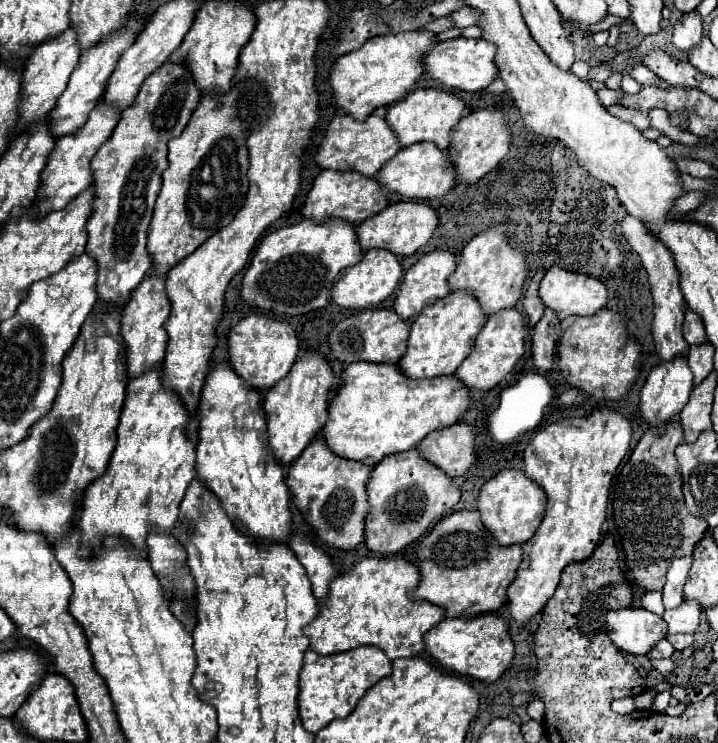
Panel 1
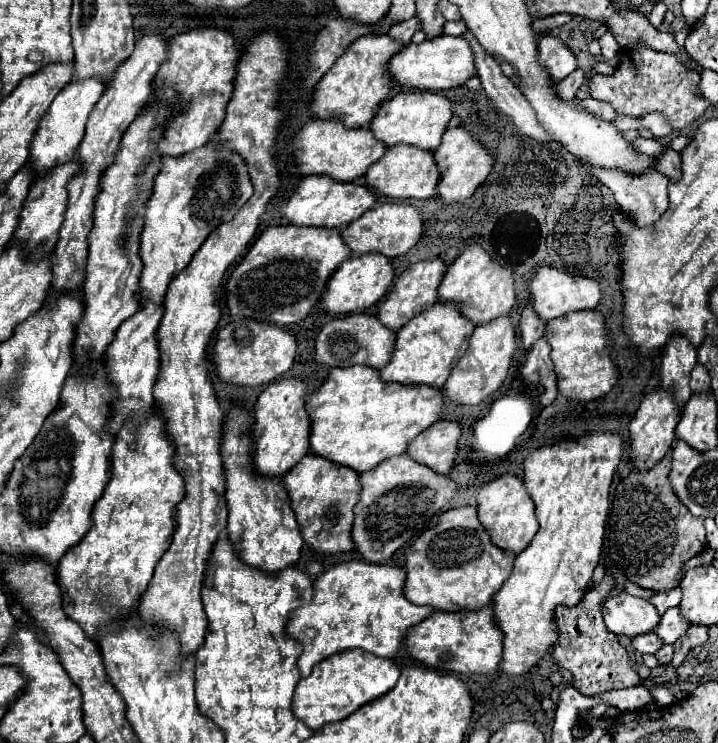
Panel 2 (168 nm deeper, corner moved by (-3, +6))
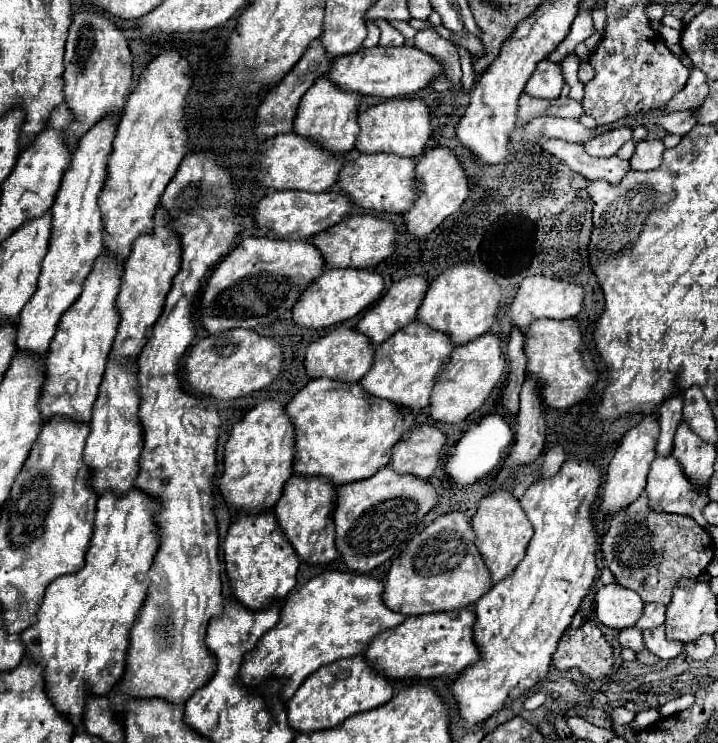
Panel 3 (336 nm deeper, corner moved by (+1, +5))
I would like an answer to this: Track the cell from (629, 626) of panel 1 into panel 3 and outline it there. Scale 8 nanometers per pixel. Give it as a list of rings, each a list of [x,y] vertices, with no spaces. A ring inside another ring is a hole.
[[[615,582],[601,586],[595,594],[597,620],[615,630],[635,626],[635,622],[641,618],[643,606],[645,604],[637,592]]]

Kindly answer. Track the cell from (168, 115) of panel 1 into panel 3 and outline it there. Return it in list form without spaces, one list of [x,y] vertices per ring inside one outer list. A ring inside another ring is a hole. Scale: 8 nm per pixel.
[[[105,252],[97,258],[93,272],[83,284],[81,296],[75,304],[61,316],[57,334],[51,342],[47,364],[45,364],[45,382],[39,396],[39,410],[43,424],[53,416],[67,416],[77,422],[89,424],[91,410],[97,400],[97,388],[103,380],[105,364],[111,352],[111,344],[119,326],[119,312],[115,308],[115,298],[121,286],[123,262],[107,258]]]

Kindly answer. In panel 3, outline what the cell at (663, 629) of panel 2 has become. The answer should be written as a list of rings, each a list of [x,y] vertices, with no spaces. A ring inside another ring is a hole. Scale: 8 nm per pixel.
[[[659,626],[659,628],[653,628],[653,630],[645,630],[643,638],[645,638],[645,648],[651,654],[655,654],[657,658],[661,658],[661,660],[671,660],[671,658],[679,656],[681,650],[683,650],[681,642],[669,642],[665,638],[665,626]]]

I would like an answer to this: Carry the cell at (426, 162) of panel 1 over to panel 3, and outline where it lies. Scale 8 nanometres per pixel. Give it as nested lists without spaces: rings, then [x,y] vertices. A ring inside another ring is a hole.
[[[355,154],[343,164],[337,176],[337,186],[341,194],[351,198],[355,206],[387,214],[405,214],[411,208],[417,196],[413,184],[415,184],[413,158],[397,154]]]

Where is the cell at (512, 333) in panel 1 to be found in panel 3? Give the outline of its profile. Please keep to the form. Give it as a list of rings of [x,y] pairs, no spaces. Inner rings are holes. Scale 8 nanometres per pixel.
[[[483,334],[475,342],[469,342],[467,346],[453,348],[451,360],[445,364],[437,384],[433,386],[431,404],[429,404],[431,418],[447,424],[459,424],[461,420],[465,420],[471,412],[483,406],[493,386],[501,378],[503,368],[505,368],[505,356],[499,338],[495,334]]]

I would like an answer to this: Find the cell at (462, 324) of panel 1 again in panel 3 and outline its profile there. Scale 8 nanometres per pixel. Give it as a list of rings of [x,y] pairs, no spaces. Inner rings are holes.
[[[415,320],[377,346],[371,372],[367,372],[359,384],[367,394],[389,400],[399,408],[421,410],[429,406],[429,396],[437,382],[437,374],[441,372],[443,364],[449,360],[451,352],[453,344],[449,336],[431,330],[429,326]]]

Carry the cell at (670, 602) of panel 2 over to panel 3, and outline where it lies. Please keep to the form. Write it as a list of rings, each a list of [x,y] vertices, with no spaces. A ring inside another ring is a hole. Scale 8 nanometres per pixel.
[[[647,604],[643,608],[643,614],[641,618],[637,620],[637,626],[639,630],[651,630],[651,628],[657,628],[665,622],[665,606],[659,606],[659,604]]]

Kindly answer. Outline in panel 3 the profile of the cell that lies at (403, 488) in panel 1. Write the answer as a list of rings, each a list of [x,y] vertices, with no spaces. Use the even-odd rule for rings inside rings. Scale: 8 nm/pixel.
[[[391,466],[381,468],[375,476],[367,480],[339,486],[333,522],[335,546],[345,566],[353,572],[369,574],[417,534],[423,516],[435,504],[437,494],[429,482],[413,478],[409,474],[401,476]]]

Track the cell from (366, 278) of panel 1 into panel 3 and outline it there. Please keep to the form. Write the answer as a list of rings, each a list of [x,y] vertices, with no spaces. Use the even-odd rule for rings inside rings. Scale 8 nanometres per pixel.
[[[327,268],[323,274],[309,284],[305,294],[293,306],[293,322],[307,330],[323,330],[345,320],[355,318],[359,312],[379,300],[383,292],[383,278],[375,270],[351,270],[351,268]]]

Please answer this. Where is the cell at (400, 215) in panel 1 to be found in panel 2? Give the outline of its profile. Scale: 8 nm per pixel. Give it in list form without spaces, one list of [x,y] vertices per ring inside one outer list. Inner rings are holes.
[[[383,203],[369,211],[365,211],[359,219],[349,223],[345,229],[341,229],[343,241],[349,245],[349,249],[355,255],[363,255],[369,251],[385,253],[387,257],[397,257],[407,253],[423,233],[423,219],[421,213],[409,205],[409,203]]]

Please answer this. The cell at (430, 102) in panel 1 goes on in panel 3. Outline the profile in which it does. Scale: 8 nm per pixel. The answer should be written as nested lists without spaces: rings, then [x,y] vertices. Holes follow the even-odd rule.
[[[391,98],[359,112],[359,136],[355,148],[363,154],[399,154],[399,156],[419,156],[431,136],[431,116],[427,106],[419,98]]]

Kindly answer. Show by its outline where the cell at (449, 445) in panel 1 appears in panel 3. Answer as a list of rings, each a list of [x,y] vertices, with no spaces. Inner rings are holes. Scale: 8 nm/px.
[[[423,424],[405,432],[393,446],[391,466],[397,474],[413,474],[427,480],[439,464],[445,436],[439,428]]]

